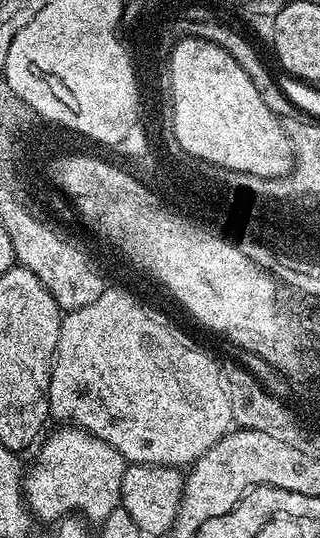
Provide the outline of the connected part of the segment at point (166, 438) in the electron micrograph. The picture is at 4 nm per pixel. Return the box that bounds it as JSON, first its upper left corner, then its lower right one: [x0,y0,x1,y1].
[47,286,234,468]

